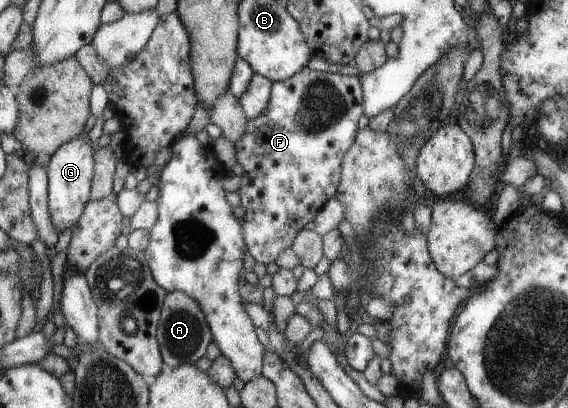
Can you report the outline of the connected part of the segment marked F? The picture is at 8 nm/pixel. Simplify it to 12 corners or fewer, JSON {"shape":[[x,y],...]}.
{"shape":[[358,76],[271,84],[234,142],[265,266],[339,188]]}

